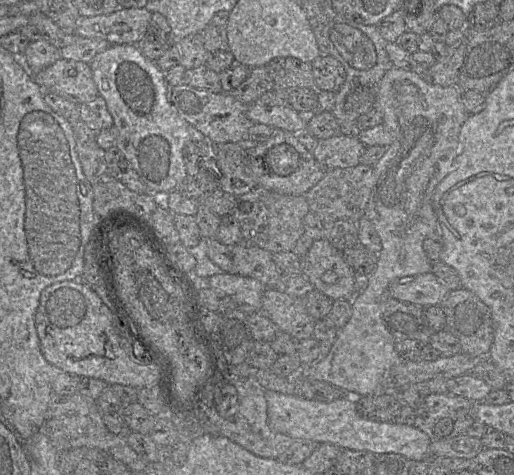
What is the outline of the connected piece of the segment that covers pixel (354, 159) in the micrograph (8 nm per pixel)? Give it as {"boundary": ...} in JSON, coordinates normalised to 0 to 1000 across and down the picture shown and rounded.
{"boundary":[[[660,282],[619,293],[607,324],[634,358],[671,356],[700,345],[712,312],[696,288]]]}

